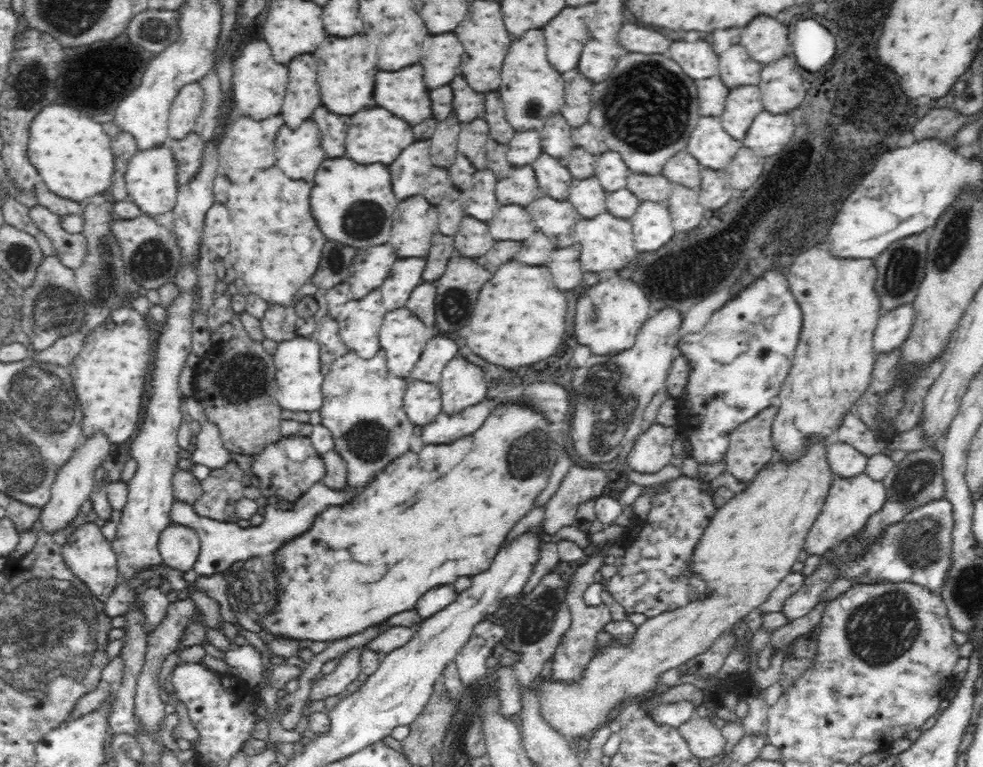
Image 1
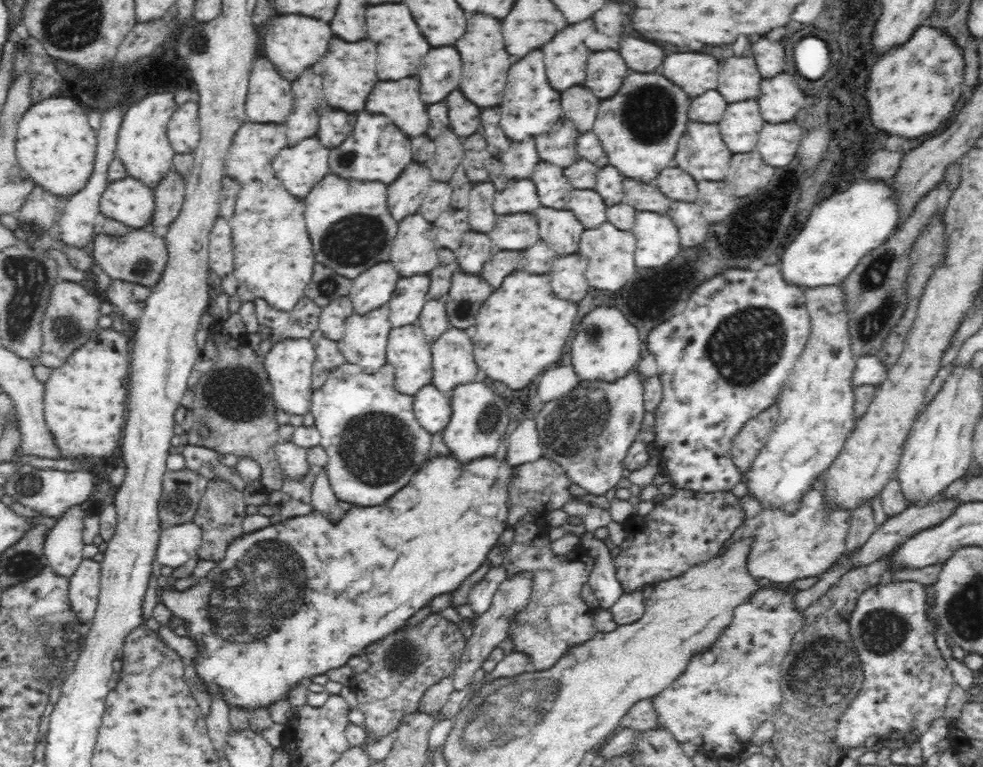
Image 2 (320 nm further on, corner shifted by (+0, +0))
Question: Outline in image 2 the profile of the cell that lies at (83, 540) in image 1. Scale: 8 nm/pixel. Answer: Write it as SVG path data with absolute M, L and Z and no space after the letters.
M82 560L69 580L69 600L78 624L87 627L94 619L101 590L100 564Z

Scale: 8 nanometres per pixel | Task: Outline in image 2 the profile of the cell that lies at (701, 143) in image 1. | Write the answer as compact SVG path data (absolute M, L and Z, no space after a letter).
M690 120L677 148L676 155L672 160L673 165L681 168L686 173L690 173L690 176L696 182L724 181L724 178L729 178L729 166L733 153L723 142L717 123Z

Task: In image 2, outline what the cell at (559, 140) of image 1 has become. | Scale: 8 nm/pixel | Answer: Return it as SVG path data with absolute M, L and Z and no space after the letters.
M561 118L547 133L535 135L535 146L542 161L552 163L563 169L579 159L576 142L579 130L568 118Z

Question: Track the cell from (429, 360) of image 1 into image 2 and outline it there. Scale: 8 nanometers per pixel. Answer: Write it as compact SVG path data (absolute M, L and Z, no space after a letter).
M450 326L431 344L432 384L440 392L450 394L456 385L476 381L476 376L482 374L478 374L472 352L474 348L468 334Z

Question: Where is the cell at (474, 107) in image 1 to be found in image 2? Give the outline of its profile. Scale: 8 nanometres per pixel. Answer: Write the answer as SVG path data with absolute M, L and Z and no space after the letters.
M452 92L446 98L448 106L447 114L449 125L462 140L472 136L472 134L482 134L481 109L469 102L462 92Z

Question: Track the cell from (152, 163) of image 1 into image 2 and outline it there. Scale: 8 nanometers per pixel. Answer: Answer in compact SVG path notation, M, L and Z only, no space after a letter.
M124 177L122 180L112 181L112 184L106 187L99 200L99 209L104 217L122 222L130 226L131 230L142 229L153 220L154 191L134 177Z

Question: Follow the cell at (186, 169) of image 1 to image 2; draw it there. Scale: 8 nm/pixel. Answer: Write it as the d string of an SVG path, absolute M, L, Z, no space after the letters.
M172 168L153 191L155 210L150 225L170 228L182 209L185 197L184 178Z

